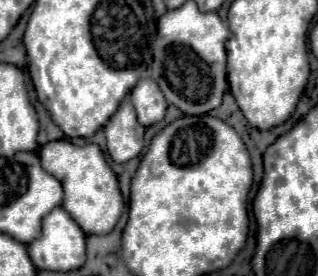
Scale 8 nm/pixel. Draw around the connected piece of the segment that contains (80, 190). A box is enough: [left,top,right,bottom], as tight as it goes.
[40,141,124,235]

